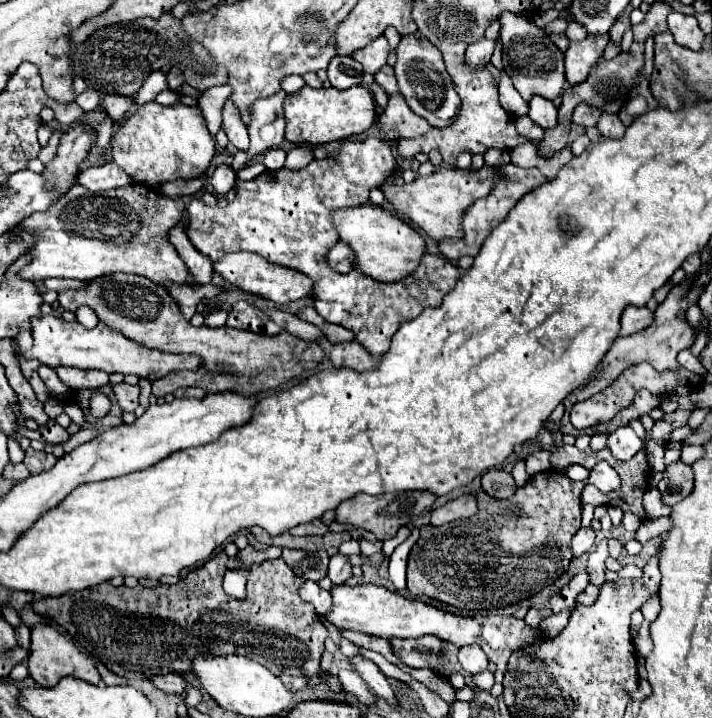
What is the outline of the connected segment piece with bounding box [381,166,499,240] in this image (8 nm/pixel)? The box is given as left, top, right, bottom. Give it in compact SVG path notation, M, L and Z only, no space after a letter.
M483 166L481 170L461 170L461 168L439 168L429 176L419 176L411 184L397 188L395 184L383 184L381 192L395 206L395 210L407 216L413 224L417 224L425 234L433 240L443 238L461 238L463 230L459 226L461 214L485 192L489 192L499 178L499 168Z

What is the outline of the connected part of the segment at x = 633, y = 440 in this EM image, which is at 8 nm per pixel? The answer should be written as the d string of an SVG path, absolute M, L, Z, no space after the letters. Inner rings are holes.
M623 426L609 434L607 446L617 460L629 460L639 450L643 450L643 440L635 434L635 430L631 426Z

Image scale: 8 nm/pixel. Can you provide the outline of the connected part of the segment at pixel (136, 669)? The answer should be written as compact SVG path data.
M217 552L213 554L203 566L199 566L197 570L189 572L183 580L179 580L177 584L159 584L155 588L147 588L147 586L135 586L135 588L127 588L127 586L111 586L109 582L103 582L99 586L93 586L93 588L87 588L87 590L81 590L81 592L69 592L69 594L63 594L59 598L37 598L33 600L33 612L45 616L45 618L51 618L53 622L57 622L63 630L69 632L69 636L93 658L101 660L111 672L123 676L123 678L131 678L131 680L139 680L139 678L153 678L153 676L159 676L159 674L169 674L169 672L177 672L177 674L185 674L185 672L191 672L193 668L193 658L195 656L225 656L225 654L239 654L239 656L247 656L263 666L267 666L271 672L275 672L277 676L281 674L289 674L289 676L321 676L327 684L329 684L329 690L333 692L339 692L341 690L341 682L337 676L333 674L325 674L321 670L321 656L323 656L323 630L327 630L321 622L321 618L317 618L315 614L315 608L307 602L303 602L299 598L299 586L303 584L301 582L301 576L297 576L295 572L289 570L289 566L285 564L285 560L277 558L277 560L265 560L261 566L253 566L251 568L251 574L249 574L249 582L247 582L247 596L245 600L233 600L229 594L225 594L223 590L223 572L227 568L239 568L239 562L235 558L227 558L225 552Z

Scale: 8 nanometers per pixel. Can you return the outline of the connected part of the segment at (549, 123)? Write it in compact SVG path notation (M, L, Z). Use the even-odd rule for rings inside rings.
M533 96L533 100L529 102L529 118L539 124L541 128L555 128L557 126L557 108L551 100L545 100L541 96Z

